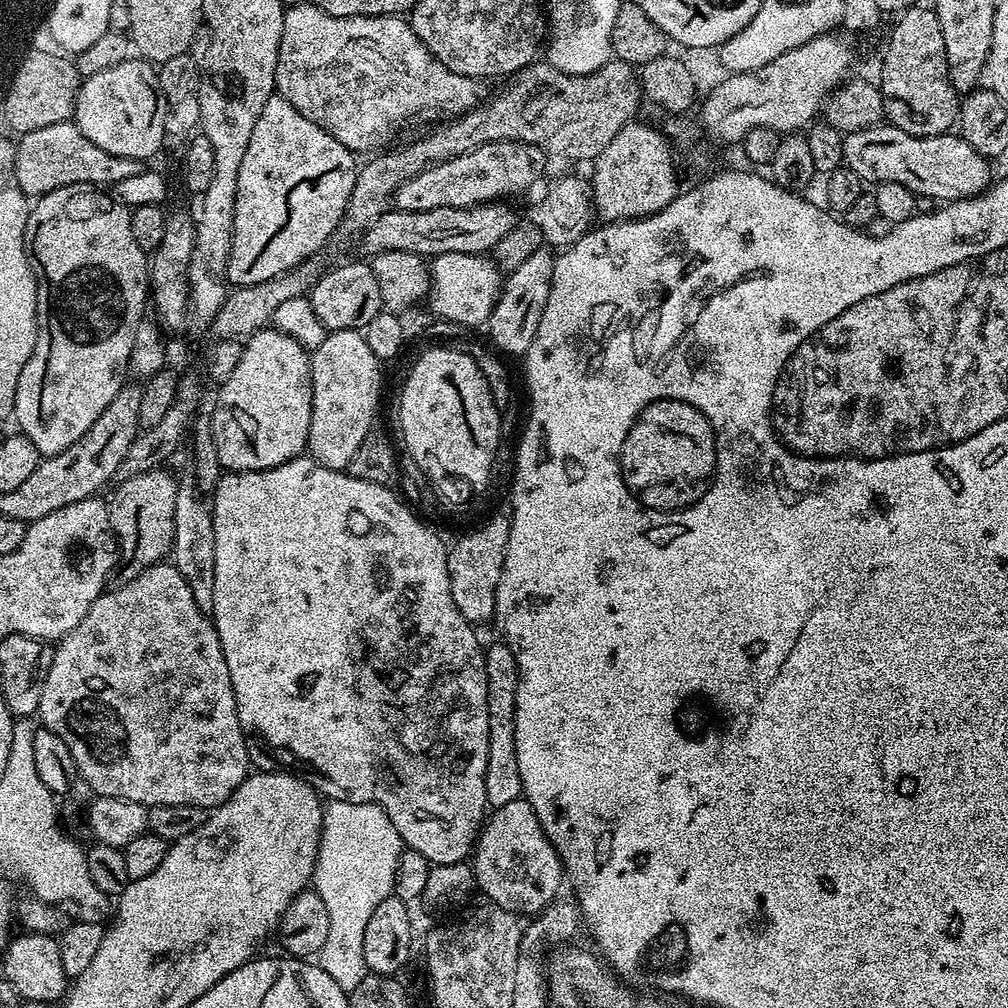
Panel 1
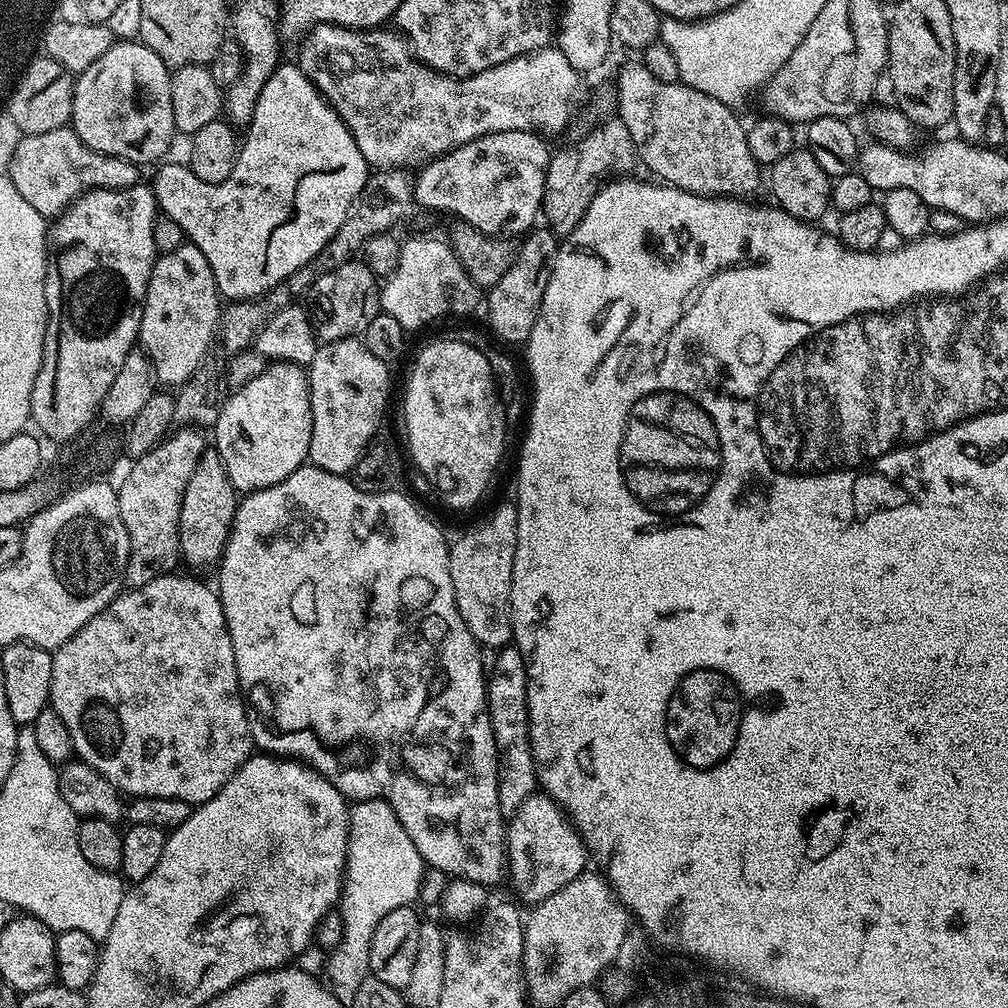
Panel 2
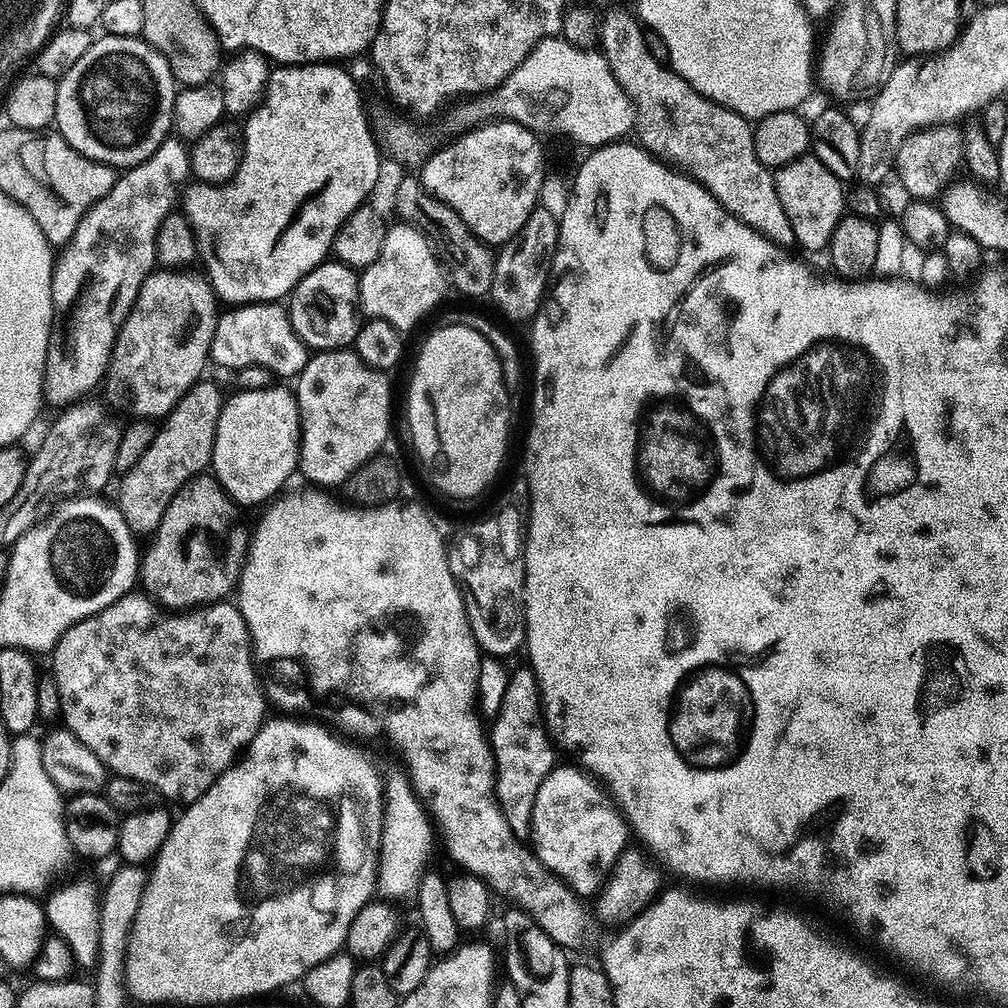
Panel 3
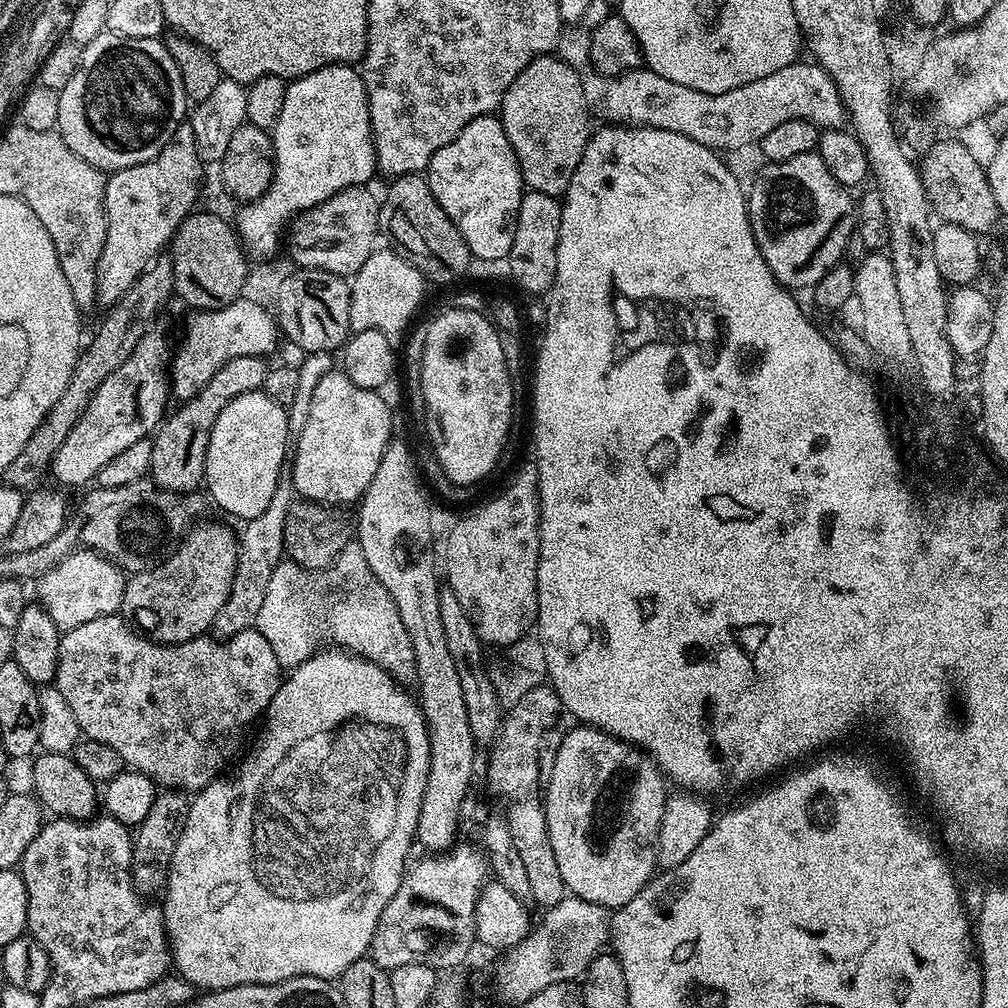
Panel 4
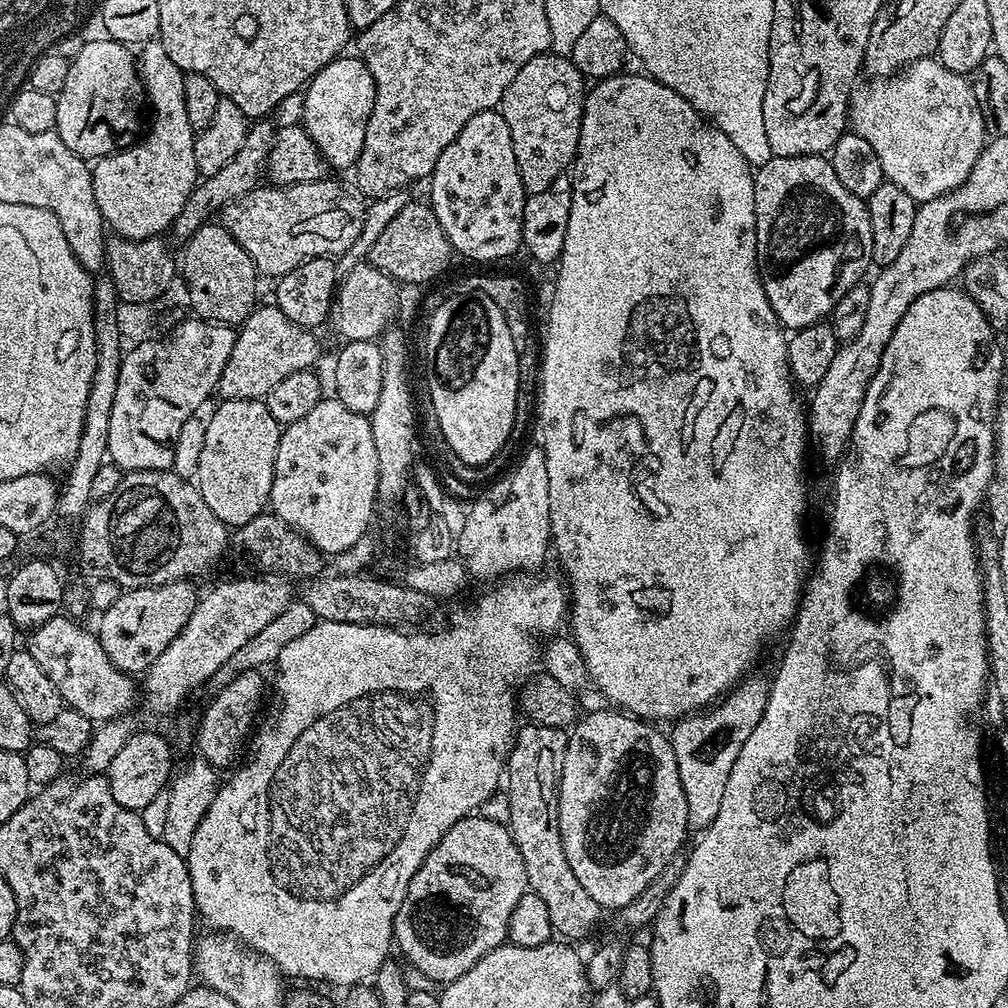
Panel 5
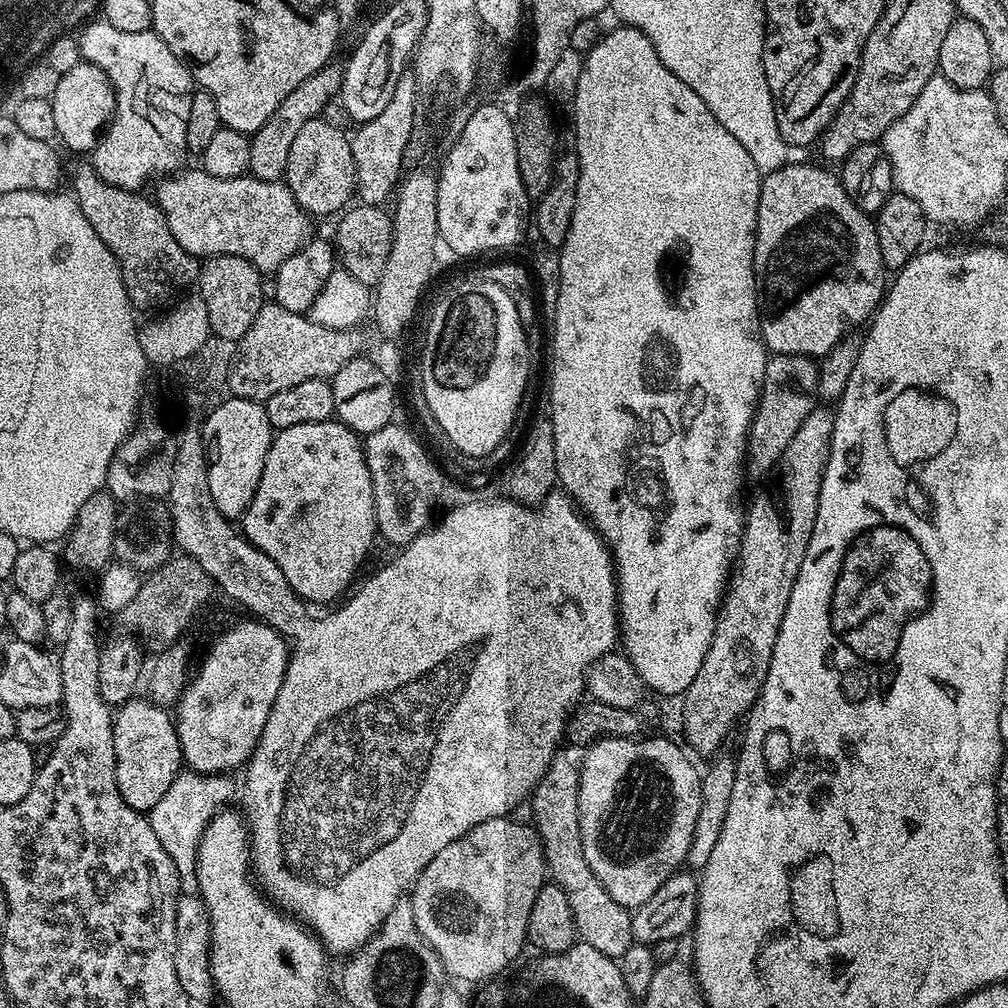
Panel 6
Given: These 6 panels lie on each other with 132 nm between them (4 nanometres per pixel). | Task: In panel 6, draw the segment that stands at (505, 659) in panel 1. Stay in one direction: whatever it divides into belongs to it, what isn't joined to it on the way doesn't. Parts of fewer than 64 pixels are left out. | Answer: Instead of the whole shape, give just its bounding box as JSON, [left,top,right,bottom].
[530,754,632,958]

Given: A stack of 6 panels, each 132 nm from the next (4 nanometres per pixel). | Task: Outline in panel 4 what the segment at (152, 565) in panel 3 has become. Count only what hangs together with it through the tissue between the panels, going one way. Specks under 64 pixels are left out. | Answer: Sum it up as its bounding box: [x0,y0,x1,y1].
[120,524,238,644]

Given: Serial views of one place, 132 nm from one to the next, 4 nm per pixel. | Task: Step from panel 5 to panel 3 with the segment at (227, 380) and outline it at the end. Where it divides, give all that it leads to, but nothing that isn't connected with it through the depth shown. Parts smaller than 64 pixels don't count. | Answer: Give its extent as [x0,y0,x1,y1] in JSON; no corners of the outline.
[118,379,226,533]

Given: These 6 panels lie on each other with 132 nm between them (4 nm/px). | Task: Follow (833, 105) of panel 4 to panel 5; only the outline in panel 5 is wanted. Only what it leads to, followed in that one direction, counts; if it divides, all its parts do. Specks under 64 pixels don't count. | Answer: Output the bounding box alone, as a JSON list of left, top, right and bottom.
[850,58,986,202]

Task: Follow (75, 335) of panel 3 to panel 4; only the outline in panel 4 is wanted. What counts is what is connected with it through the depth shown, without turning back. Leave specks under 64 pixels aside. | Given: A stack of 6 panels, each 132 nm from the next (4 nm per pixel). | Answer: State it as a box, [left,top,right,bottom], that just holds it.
[96,122,202,306]

